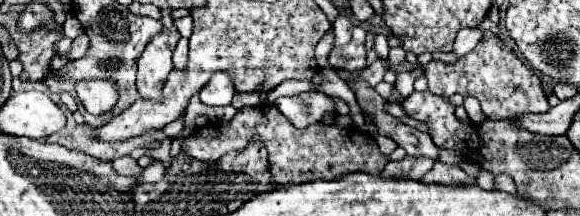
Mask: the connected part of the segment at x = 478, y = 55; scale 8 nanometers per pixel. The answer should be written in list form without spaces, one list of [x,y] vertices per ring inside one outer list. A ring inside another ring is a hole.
[[[483,31],[481,41],[477,43],[477,47],[457,59],[455,63],[443,63],[443,61],[429,61],[427,65],[419,65],[419,63],[399,63],[393,65],[389,59],[377,59],[373,65],[369,65],[367,69],[363,69],[363,77],[365,81],[375,87],[379,81],[383,81],[383,75],[387,71],[395,71],[395,73],[403,73],[403,71],[415,71],[421,69],[423,75],[429,81],[429,91],[443,95],[443,97],[451,97],[455,93],[459,95],[471,95],[475,99],[479,99],[481,109],[485,113],[487,119],[507,119],[507,117],[515,117],[519,113],[543,113],[549,109],[547,103],[547,95],[541,89],[541,85],[531,85],[531,83],[541,83],[533,73],[515,73],[519,69],[529,69],[525,65],[519,65],[523,61],[515,59],[517,55],[513,51],[507,51],[503,47],[503,41],[499,39],[499,35],[495,35],[493,31]]]

